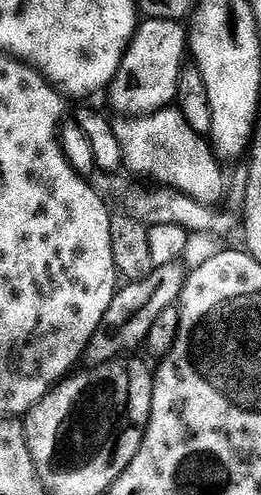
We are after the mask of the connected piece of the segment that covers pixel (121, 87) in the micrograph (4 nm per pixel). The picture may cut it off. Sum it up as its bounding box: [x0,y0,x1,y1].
[112,19,188,116]

